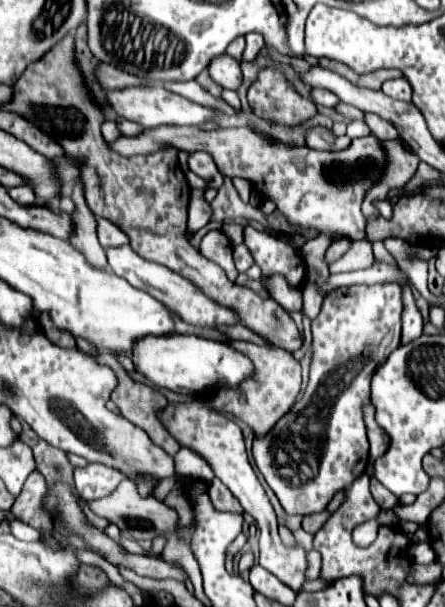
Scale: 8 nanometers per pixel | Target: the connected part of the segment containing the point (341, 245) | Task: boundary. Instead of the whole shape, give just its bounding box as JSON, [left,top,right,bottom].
[324,239,350,265]

